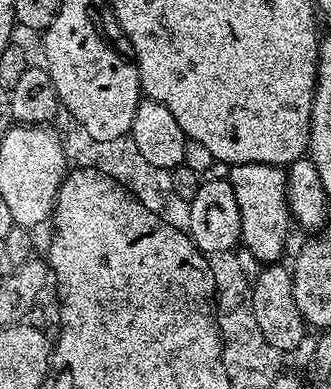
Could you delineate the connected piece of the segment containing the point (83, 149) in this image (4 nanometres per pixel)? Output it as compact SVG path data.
M79 126L71 127L62 132L62 139L64 155L75 167L93 168L102 174L113 176L127 192L131 192L133 196L140 199L146 206L146 210L150 210L150 214L166 222L166 226L187 229L190 222L190 206L187 200L178 198L178 194L175 193L174 178L169 169L159 168L146 162L146 158L138 154L138 146L134 146L134 142L128 136L114 138L114 142L98 142L90 138L90 134L86 134L86 130L82 130Z

